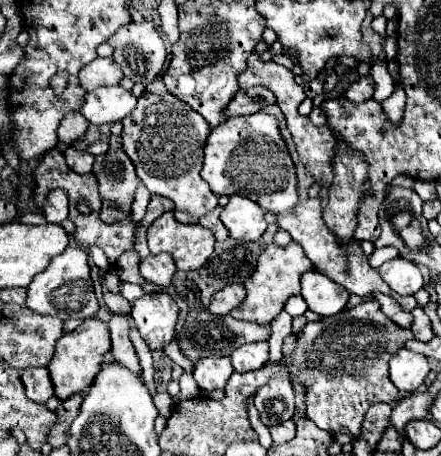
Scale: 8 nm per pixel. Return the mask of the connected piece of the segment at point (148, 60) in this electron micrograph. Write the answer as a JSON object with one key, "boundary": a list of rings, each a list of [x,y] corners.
{"boundary":[[[149,19],[131,21],[119,27],[107,41],[123,75],[133,81],[153,81],[165,65],[165,43]]]}

